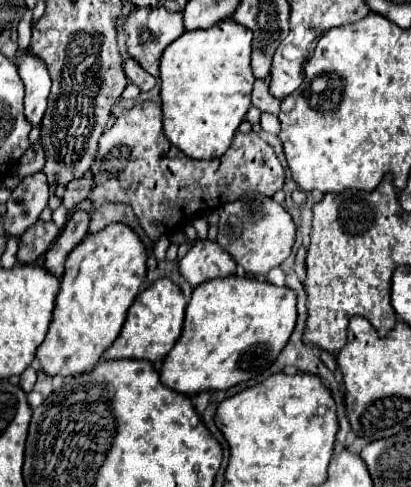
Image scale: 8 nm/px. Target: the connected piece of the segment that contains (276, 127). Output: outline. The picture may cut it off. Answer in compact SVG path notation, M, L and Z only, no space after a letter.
M262 113L262 119L260 119L260 125L266 133L272 133L272 135L278 135L280 133L280 119L276 115L270 115L270 113Z

